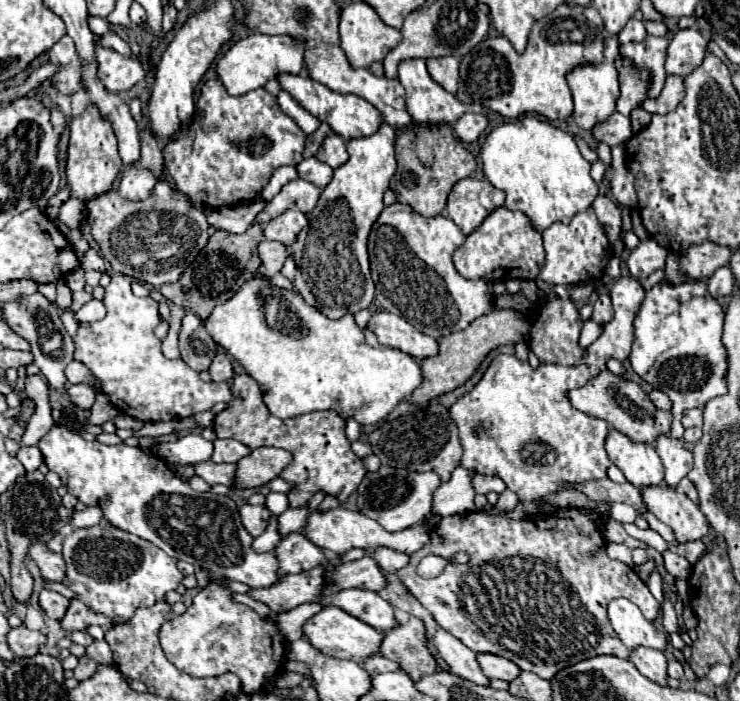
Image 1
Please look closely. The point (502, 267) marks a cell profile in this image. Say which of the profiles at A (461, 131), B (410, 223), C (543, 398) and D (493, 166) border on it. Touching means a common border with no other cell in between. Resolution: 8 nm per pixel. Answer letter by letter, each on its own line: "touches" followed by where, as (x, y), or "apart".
A: apart
B: touches (460, 273)
C: apart
D: touches (525, 215)

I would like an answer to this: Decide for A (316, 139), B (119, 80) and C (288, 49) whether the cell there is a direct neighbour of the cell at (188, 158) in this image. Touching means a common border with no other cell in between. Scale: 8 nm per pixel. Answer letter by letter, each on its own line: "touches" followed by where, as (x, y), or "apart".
A: touches (304, 146)
B: apart
C: touches (235, 95)

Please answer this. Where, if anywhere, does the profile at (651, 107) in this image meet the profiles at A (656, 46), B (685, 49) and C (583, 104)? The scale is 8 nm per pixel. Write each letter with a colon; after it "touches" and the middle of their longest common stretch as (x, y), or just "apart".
A: touches (660, 91)
B: touches (675, 75)
C: apart

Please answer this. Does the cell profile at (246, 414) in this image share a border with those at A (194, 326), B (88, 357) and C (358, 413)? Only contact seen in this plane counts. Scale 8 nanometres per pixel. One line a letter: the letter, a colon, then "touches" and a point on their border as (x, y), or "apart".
A: apart
B: touches (232, 392)
C: touches (290, 417)

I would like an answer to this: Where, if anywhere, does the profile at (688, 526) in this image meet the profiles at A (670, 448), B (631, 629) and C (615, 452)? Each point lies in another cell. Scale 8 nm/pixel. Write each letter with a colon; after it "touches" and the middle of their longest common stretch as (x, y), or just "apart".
A: touches (670, 485)
B: apart
C: touches (652, 486)

